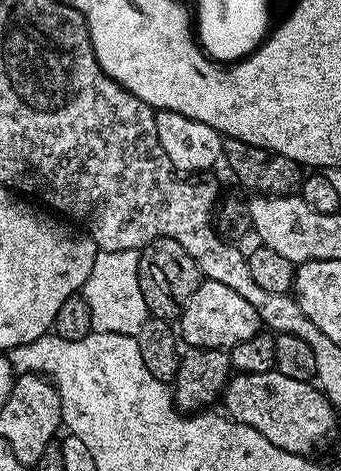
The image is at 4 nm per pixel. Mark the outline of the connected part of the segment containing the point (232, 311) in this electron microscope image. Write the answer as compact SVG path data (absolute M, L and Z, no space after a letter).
M201 280L199 287L190 295L190 299L182 307L178 318L178 333L185 346L193 349L231 350L233 345L242 343L242 339L250 339L250 335L261 332L260 312L238 291L217 281Z

